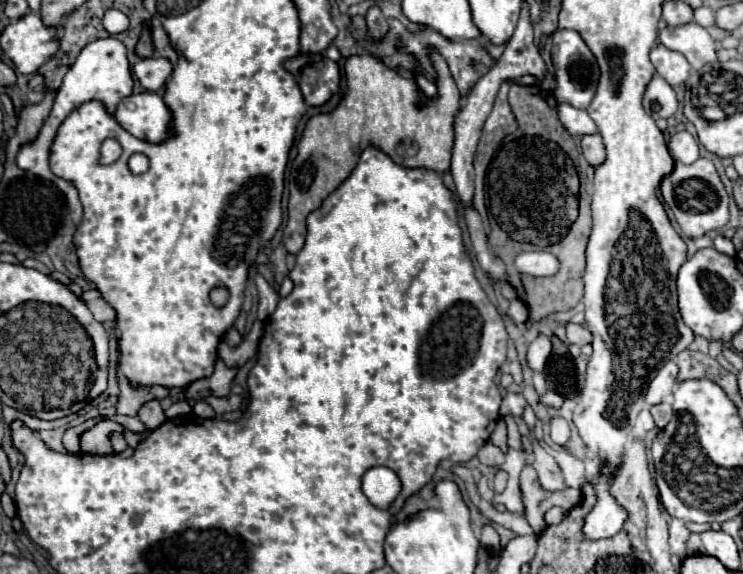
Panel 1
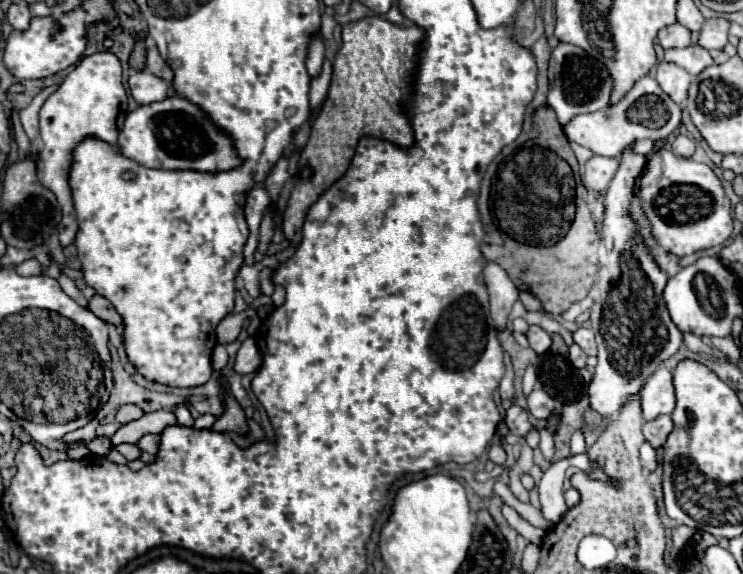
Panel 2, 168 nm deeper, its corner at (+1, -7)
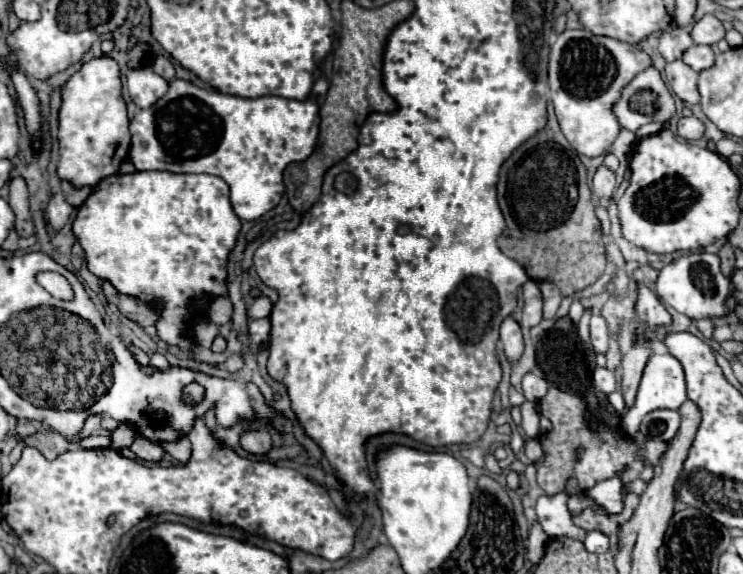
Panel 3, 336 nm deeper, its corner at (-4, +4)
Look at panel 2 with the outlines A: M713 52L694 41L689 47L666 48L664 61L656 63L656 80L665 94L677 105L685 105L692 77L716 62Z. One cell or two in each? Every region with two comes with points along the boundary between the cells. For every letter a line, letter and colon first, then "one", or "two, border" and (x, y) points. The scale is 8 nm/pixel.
A: two, border (664, 61), (676, 63), (692, 76)

